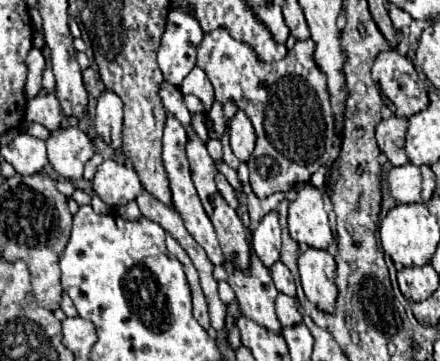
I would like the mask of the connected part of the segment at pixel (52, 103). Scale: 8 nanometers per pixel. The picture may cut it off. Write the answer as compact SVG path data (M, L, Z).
M41 90L33 100L27 102L25 120L37 122L47 130L57 128L57 124L61 124L61 106L59 106L57 94Z

